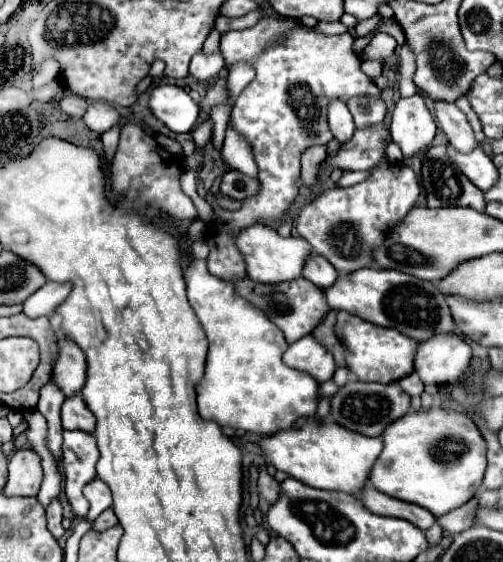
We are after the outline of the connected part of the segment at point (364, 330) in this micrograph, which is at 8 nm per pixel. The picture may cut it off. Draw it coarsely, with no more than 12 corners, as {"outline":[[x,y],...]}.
{"outline":[[337,313],[345,363],[361,381],[413,373],[417,341]]}

